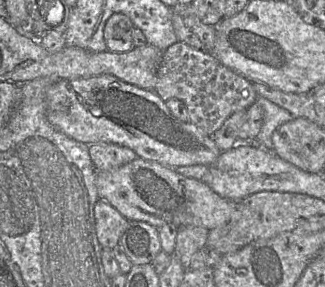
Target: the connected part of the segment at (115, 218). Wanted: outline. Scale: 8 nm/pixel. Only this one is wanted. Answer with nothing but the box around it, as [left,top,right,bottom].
[94,199,128,249]

